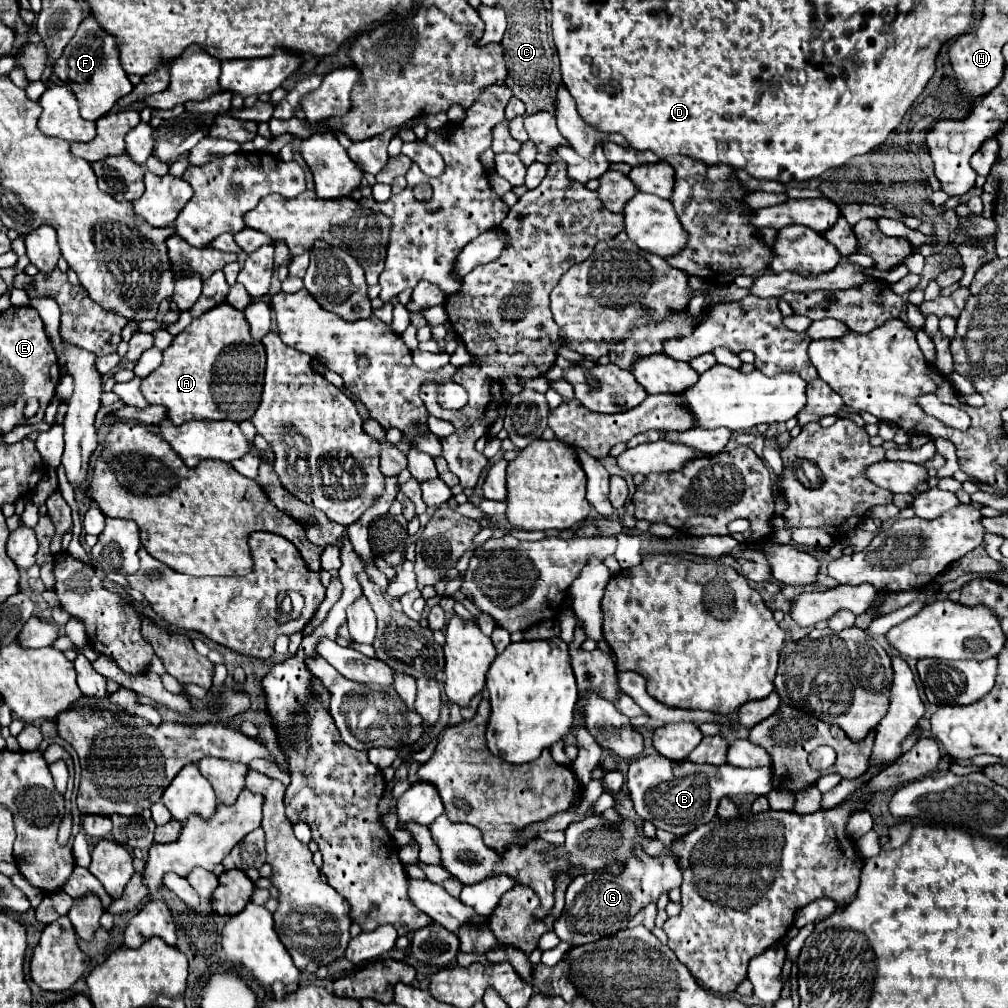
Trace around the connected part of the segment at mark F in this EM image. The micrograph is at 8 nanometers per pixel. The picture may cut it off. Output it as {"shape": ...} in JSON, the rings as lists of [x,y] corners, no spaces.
{"shape":[[[90,15],[80,23],[76,35],[64,47],[64,53],[56,59],[54,77],[58,77],[64,87],[74,91],[74,95],[80,103],[80,115],[84,119],[96,121],[98,117],[106,115],[120,97],[124,97],[132,91],[134,85],[130,83],[128,73],[122,69],[118,55],[120,55],[120,51],[116,45],[116,37],[106,33],[98,25],[98,21]]]}

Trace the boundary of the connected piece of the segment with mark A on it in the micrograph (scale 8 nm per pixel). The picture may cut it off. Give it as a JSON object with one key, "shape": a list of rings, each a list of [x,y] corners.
{"shape":[[[226,303],[210,309],[176,335],[162,355],[162,365],[142,379],[140,391],[148,403],[164,405],[166,417],[174,425],[192,419],[252,419],[260,403],[266,353],[262,343],[252,339],[242,311]]]}

